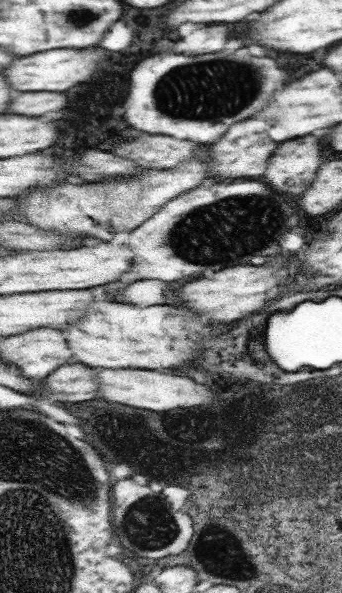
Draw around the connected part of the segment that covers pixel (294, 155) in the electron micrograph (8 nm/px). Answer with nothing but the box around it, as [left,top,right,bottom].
[260,138,324,194]

